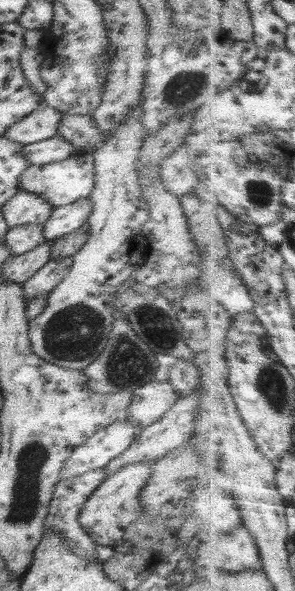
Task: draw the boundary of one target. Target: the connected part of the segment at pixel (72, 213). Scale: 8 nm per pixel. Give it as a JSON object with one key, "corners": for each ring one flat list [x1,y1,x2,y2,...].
{"corners":[[90,196,68,205,55,207,50,217,43,223,43,236,45,239,56,239,73,232,86,224,91,214,92,200]]}

